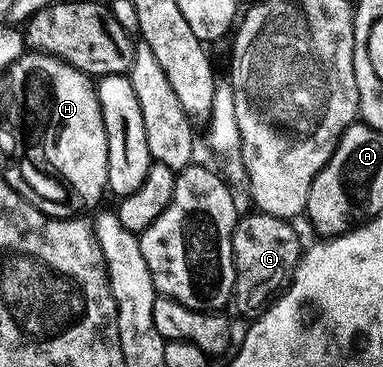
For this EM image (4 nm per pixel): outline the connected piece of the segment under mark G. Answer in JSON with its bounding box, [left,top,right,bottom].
[232,210,302,317]

